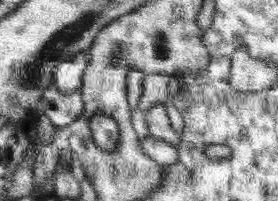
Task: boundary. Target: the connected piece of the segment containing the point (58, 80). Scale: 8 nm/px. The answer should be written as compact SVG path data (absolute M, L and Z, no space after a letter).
M89 49L82 50L75 56L64 60L56 66L53 75L53 85L60 92L77 91L82 86L82 76L89 62Z

